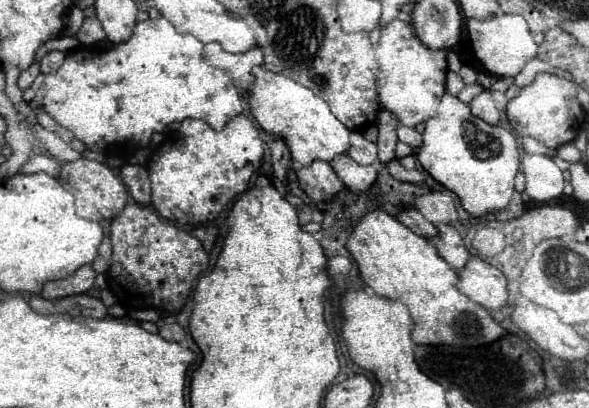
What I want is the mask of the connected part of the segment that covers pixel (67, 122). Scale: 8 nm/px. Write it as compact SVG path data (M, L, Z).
M158 16L156 20L138 22L128 42L112 46L106 52L68 54L60 70L44 78L44 84L30 106L50 114L62 128L74 132L74 136L90 150L102 150L104 140L116 142L124 138L150 138L154 132L162 132L168 124L182 122L186 118L202 120L218 132L228 124L228 120L242 112L242 98L232 78L224 70L206 62L204 44L200 40L192 34L176 32L164 16Z

